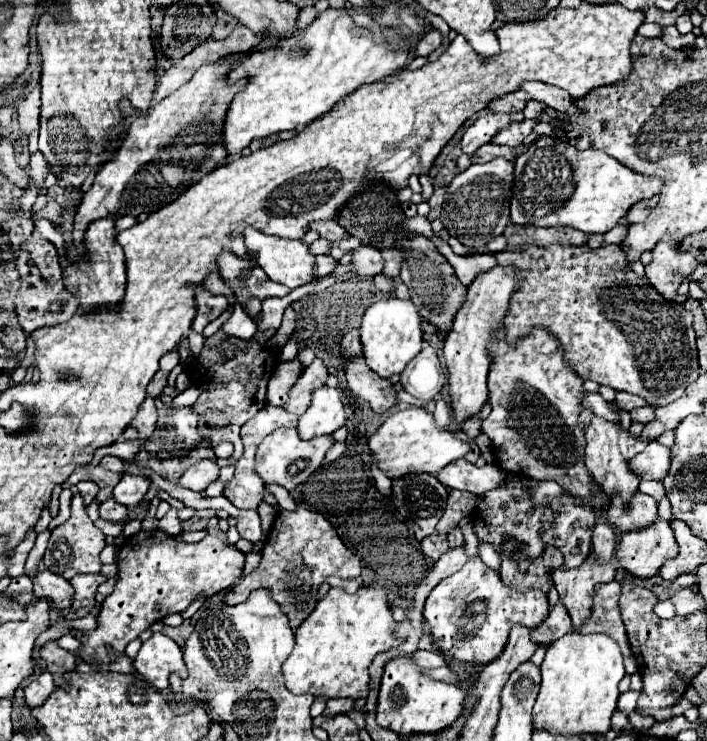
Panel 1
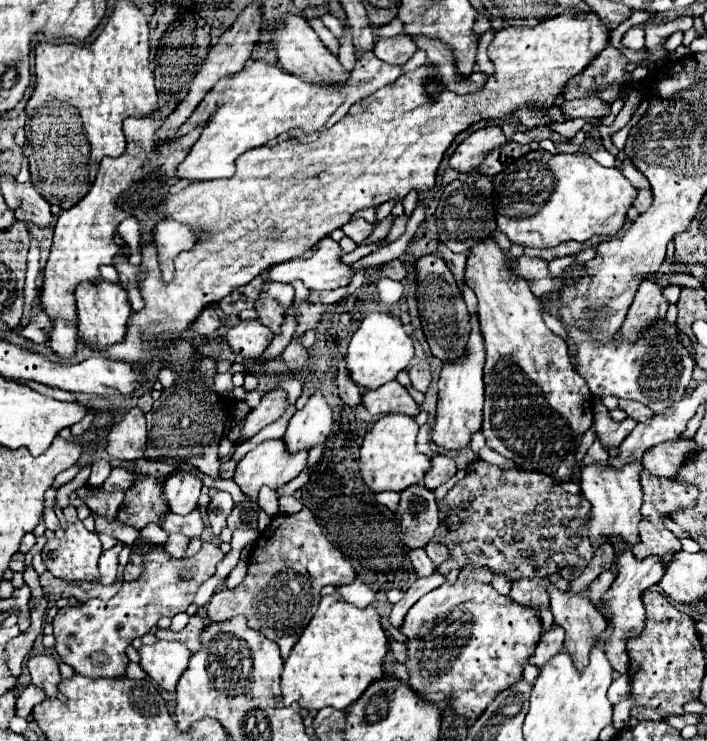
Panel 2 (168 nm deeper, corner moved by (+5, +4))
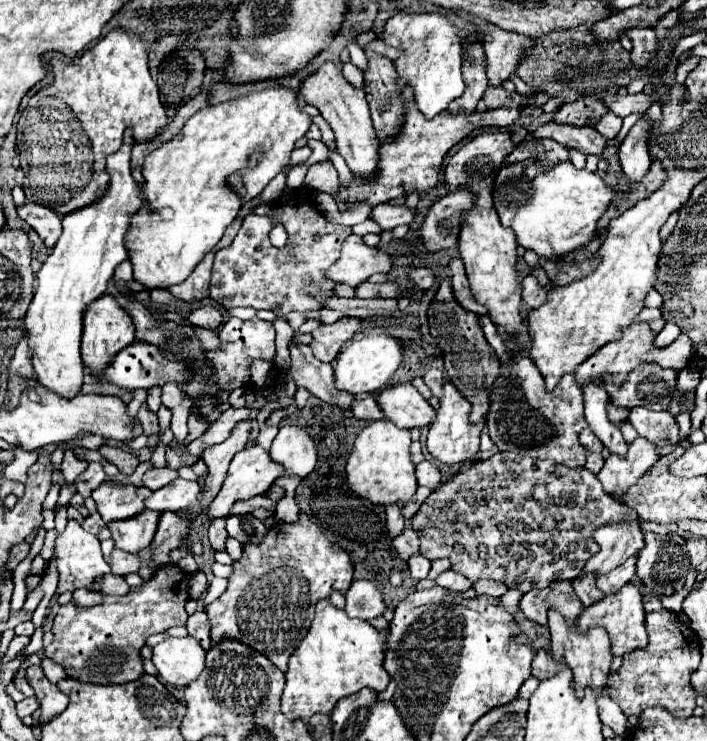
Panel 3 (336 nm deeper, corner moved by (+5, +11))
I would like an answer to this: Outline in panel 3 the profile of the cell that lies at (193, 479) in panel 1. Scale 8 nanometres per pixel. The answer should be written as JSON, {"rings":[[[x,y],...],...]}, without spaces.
{"rings":[[[177,478],[171,484],[155,490],[151,498],[145,500],[145,506],[157,512],[165,512],[165,510],[179,512],[179,510],[191,508],[199,500],[199,494],[201,494],[199,482]]]}

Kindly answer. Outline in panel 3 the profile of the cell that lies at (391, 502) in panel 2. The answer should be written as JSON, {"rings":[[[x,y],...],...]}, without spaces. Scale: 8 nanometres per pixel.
{"rings":[[[389,504],[387,506],[387,528],[389,528],[389,534],[395,538],[397,534],[401,534],[403,526],[405,526],[405,518],[401,514],[401,506],[399,504]]]}

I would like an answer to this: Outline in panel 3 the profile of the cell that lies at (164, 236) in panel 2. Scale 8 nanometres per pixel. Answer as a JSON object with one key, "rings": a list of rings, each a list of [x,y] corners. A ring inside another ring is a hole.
{"rings":[[[279,84],[261,92],[249,92],[245,96],[201,108],[185,122],[177,136],[147,154],[143,162],[145,208],[131,220],[129,236],[125,238],[125,246],[129,246],[129,260],[133,264],[133,278],[137,282],[149,290],[169,288],[171,284],[181,284],[193,272],[203,256],[221,240],[239,208],[247,200],[255,198],[281,172],[281,168],[289,164],[293,144],[303,138],[313,124],[313,118],[303,112],[303,106],[305,102],[301,102],[299,94],[289,86]],[[257,146],[265,148],[263,160],[255,168],[247,168],[247,158]],[[233,172],[241,172],[243,184],[247,186],[247,196],[243,200],[225,186],[225,178]]]}

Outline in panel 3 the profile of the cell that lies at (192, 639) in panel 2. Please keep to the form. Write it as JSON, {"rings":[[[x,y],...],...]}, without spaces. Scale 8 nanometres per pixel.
{"rings":[[[195,612],[189,616],[187,624],[185,624],[189,636],[193,636],[205,650],[211,646],[211,636],[209,636],[209,618],[205,612]]]}

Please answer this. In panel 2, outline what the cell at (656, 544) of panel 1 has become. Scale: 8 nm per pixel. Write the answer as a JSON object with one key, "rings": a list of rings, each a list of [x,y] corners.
{"rings":[[[623,551],[619,553],[617,557],[617,579],[615,583],[611,585],[611,589],[603,595],[603,605],[599,607],[601,609],[601,615],[605,615],[605,619],[609,621],[609,625],[613,627],[613,633],[611,633],[611,639],[605,643],[603,651],[609,659],[609,663],[613,665],[615,671],[619,673],[627,673],[629,671],[629,657],[627,657],[627,647],[625,643],[639,635],[645,627],[645,607],[643,607],[643,601],[641,601],[641,593],[659,583],[661,577],[665,575],[665,567],[661,567],[661,563],[657,563],[657,559],[635,559],[635,555],[631,551]]]}

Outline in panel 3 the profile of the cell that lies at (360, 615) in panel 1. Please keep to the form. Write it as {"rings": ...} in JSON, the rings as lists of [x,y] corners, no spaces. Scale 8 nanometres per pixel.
{"rings":[[[327,598],[317,602],[315,618],[289,658],[287,686],[281,696],[281,712],[291,720],[309,720],[317,712],[329,714],[333,706],[361,688],[381,692],[389,684],[389,674],[383,666],[385,638],[367,620],[349,618],[345,610],[333,606]]]}

